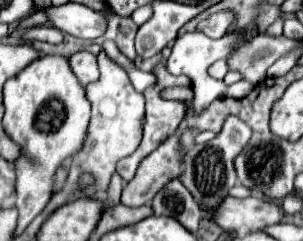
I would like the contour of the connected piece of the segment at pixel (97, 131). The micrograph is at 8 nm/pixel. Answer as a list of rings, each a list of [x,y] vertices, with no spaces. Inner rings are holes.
[[[100,50],[98,54],[98,66],[100,66],[100,78],[86,86],[86,96],[92,104],[92,120],[88,126],[88,138],[86,138],[84,150],[72,158],[74,170],[70,170],[64,188],[56,192],[48,204],[52,206],[52,212],[60,208],[64,202],[72,202],[74,198],[78,200],[80,196],[104,196],[118,160],[130,156],[142,140],[140,118],[144,116],[144,96],[134,90],[126,70],[118,66],[116,62],[112,62],[104,54],[104,50]],[[84,174],[92,176],[92,184],[86,184],[86,186],[80,184],[80,178]]]

